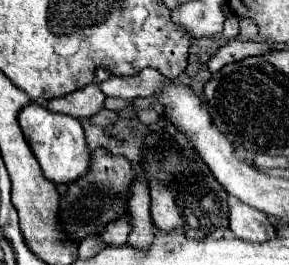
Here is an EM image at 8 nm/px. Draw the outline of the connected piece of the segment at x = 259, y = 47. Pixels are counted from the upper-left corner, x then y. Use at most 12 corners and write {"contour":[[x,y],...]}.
{"contour":[[230,40],[210,60],[210,72],[224,64],[270,52],[268,42]]}

